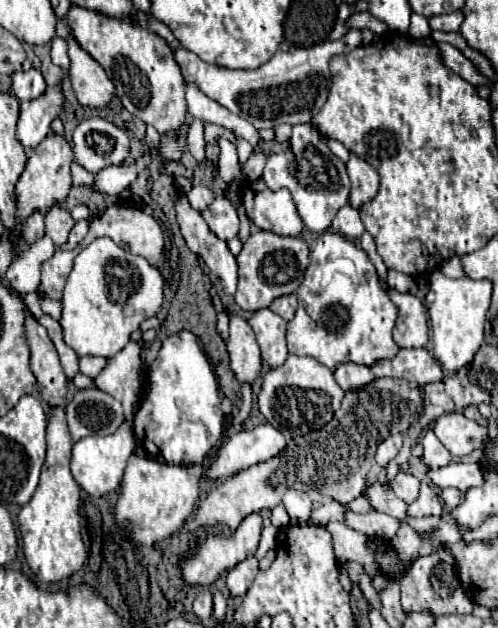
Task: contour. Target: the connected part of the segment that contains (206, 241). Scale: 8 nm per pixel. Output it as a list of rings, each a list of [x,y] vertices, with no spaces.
[[[184,195],[176,199],[176,213],[178,213],[178,223],[180,223],[180,229],[188,247],[198,257],[204,259],[204,263],[210,267],[214,275],[218,275],[224,293],[234,295],[236,279],[238,279],[238,265],[226,241],[220,241],[206,227],[206,221],[202,219],[202,215],[190,207]]]

